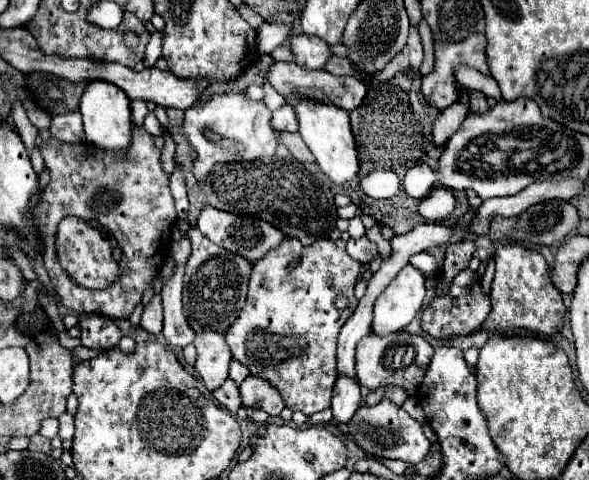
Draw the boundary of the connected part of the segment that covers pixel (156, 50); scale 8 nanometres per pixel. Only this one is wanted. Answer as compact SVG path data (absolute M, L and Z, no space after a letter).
M152 33L150 43L146 47L146 53L144 53L144 65L150 69L150 67L154 67L154 63L160 57L162 57L162 35L160 33Z

